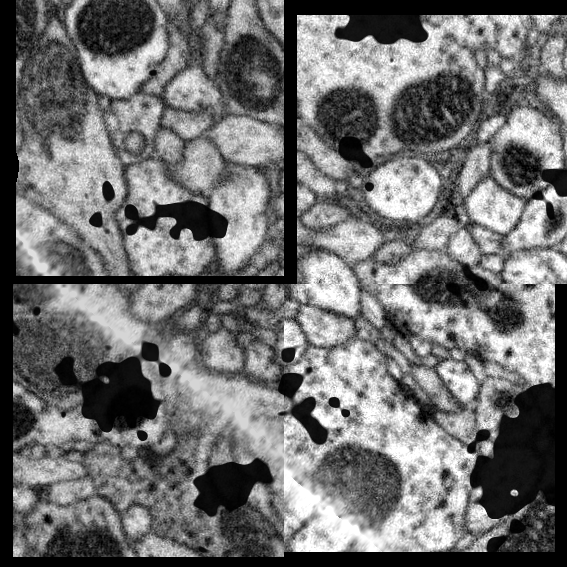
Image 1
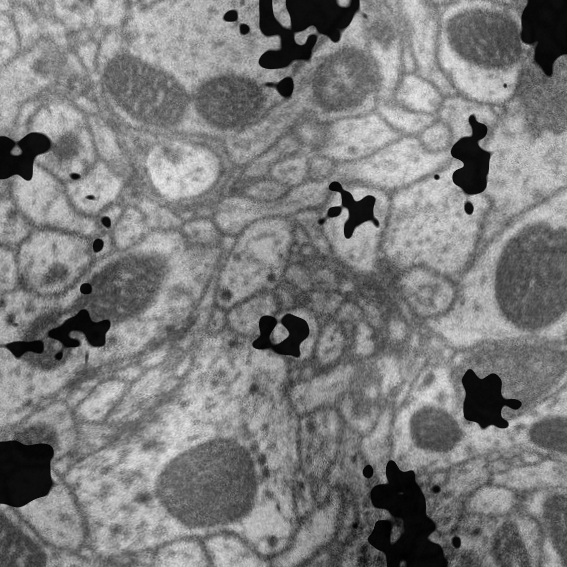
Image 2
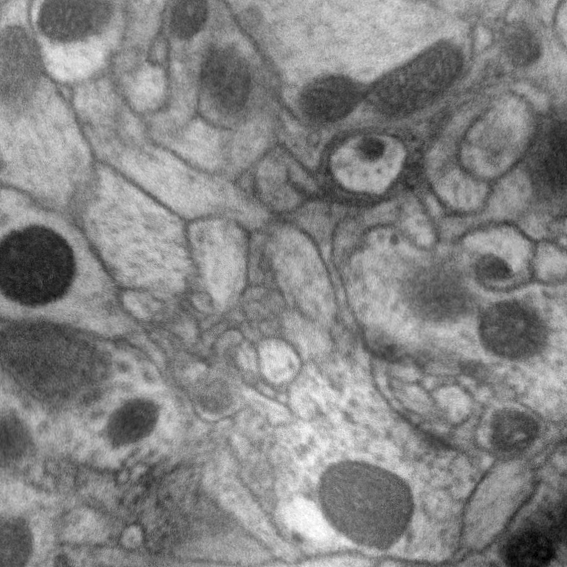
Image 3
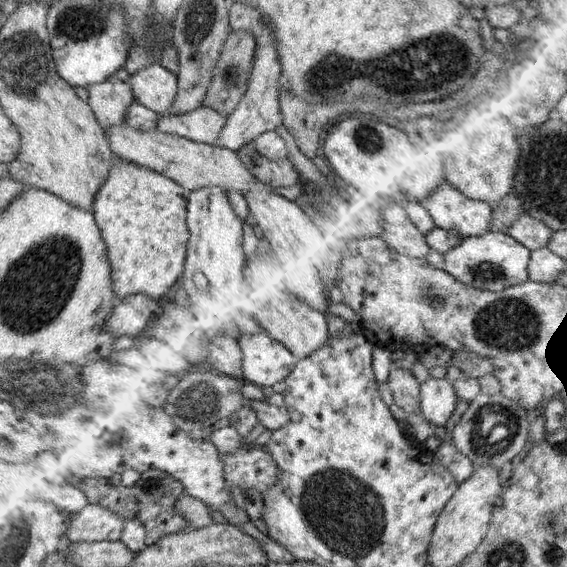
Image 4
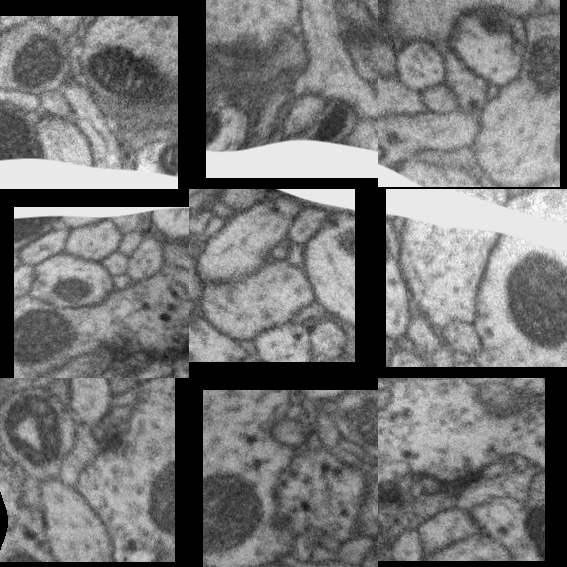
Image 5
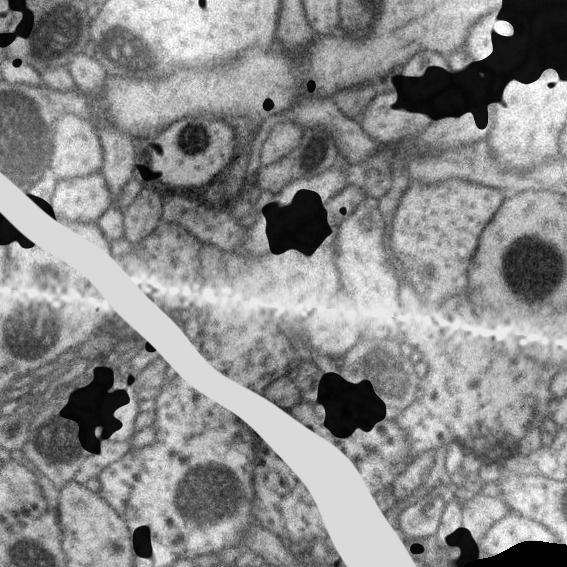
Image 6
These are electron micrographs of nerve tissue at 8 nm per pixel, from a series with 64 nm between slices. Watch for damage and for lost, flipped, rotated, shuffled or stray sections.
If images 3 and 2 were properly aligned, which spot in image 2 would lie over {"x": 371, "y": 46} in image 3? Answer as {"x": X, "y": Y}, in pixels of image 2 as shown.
{"x": 184, "y": 48}

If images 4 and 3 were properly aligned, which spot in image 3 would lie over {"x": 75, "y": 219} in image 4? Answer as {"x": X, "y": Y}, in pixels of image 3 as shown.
{"x": 53, "y": 215}

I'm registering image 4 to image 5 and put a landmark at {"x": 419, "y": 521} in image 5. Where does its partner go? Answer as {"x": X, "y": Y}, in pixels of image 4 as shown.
{"x": 126, "y": 511}

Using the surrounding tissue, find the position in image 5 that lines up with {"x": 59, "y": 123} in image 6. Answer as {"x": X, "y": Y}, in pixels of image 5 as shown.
{"x": 50, "y": 133}

